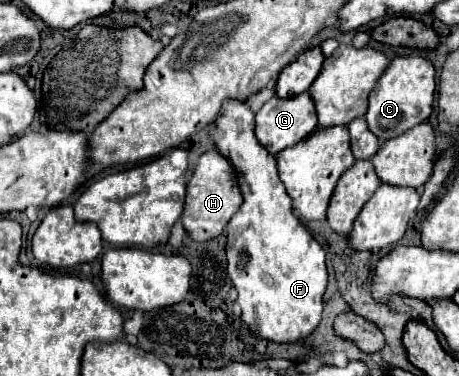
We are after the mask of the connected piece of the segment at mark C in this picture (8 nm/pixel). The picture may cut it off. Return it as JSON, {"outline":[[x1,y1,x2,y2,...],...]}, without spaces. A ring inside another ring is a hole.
{"outline":[[394,57,388,69,378,79,376,87,368,95,368,129,380,139,402,135,406,129,424,123,432,113,434,89,436,89,436,71,424,57]]}

